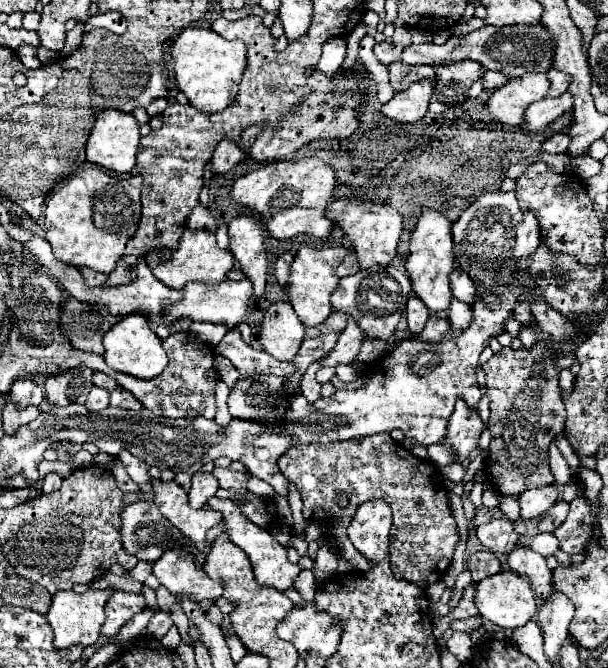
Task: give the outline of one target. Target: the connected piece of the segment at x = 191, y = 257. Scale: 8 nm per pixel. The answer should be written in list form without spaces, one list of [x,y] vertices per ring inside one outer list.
[[[186,228],[182,238],[180,238],[180,248],[172,250],[172,260],[170,262],[162,262],[158,258],[156,250],[148,252],[146,264],[152,268],[154,276],[166,284],[168,288],[184,288],[188,282],[204,282],[208,286],[218,284],[226,278],[226,274],[234,268],[234,256],[230,254],[230,250],[220,250],[216,246],[216,238],[214,234],[206,232],[206,230],[190,230]]]

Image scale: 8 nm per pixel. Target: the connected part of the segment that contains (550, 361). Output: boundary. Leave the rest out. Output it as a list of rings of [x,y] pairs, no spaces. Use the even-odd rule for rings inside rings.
[[[538,342],[532,348],[520,348],[520,350],[502,348],[502,352],[494,354],[492,360],[482,364],[482,370],[486,374],[484,388],[490,398],[488,428],[492,434],[488,448],[490,456],[486,460],[486,474],[488,474],[488,482],[502,496],[518,496],[528,488],[540,488],[554,482],[548,466],[548,446],[554,440],[554,436],[564,430],[564,420],[566,420],[566,410],[558,388],[560,368],[556,368],[556,358],[558,356],[552,352],[550,346]]]

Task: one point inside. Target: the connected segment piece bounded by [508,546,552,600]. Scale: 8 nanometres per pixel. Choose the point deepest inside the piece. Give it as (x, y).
(523, 561)

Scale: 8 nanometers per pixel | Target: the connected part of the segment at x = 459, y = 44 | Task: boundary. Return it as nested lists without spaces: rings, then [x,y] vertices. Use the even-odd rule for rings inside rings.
[[[514,24],[506,28],[494,28],[494,26],[484,26],[480,30],[474,30],[470,34],[462,36],[450,36],[450,40],[442,46],[436,44],[412,44],[402,52],[402,62],[416,66],[416,64],[428,64],[428,66],[440,66],[440,64],[450,64],[450,62],[460,62],[460,60],[474,60],[482,64],[486,70],[498,70],[504,76],[516,78],[524,76],[528,72],[540,74],[548,72],[554,60],[556,44],[550,32],[546,30],[544,24]]]

